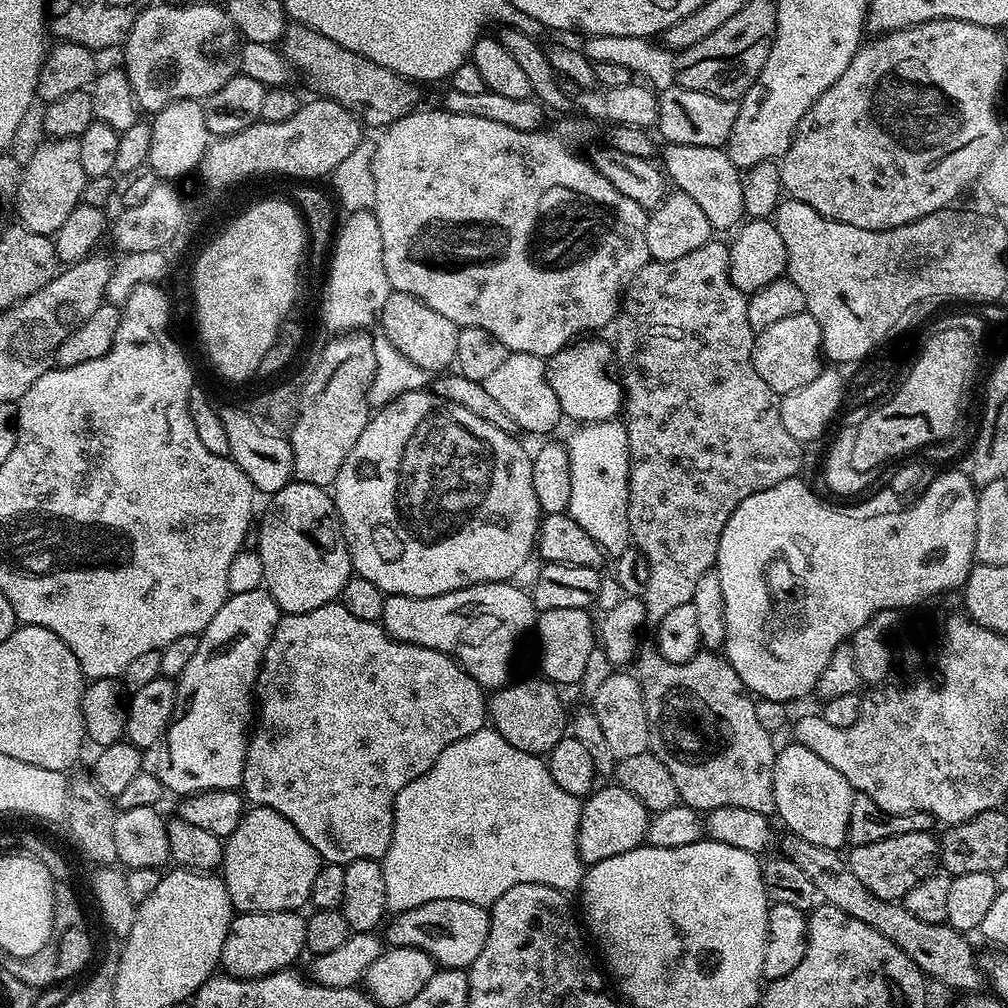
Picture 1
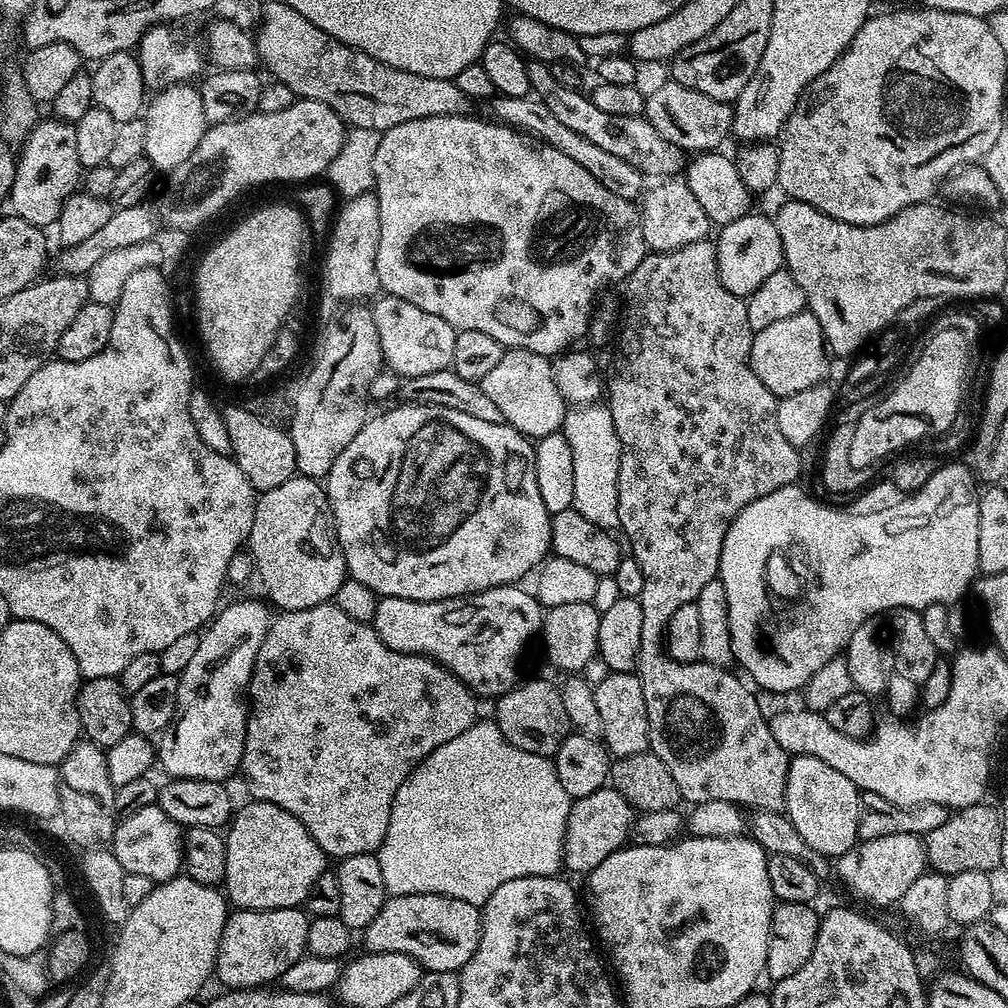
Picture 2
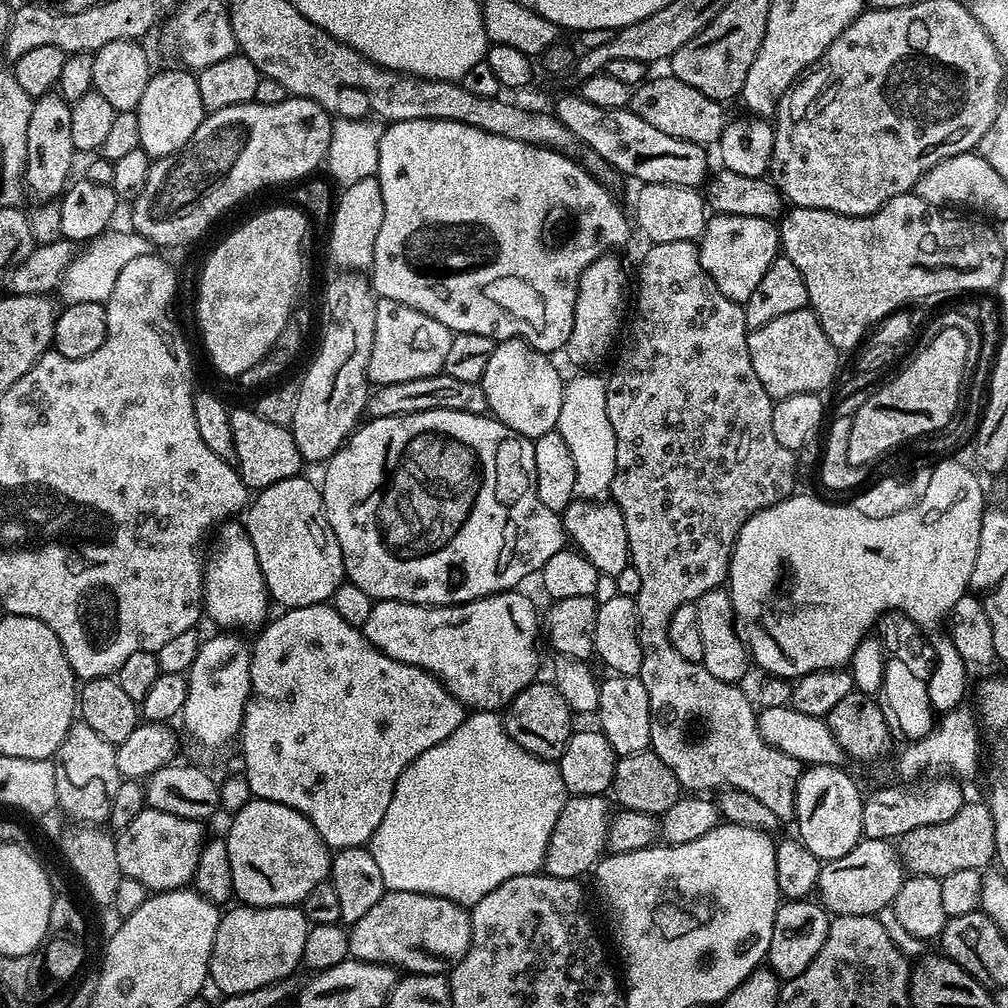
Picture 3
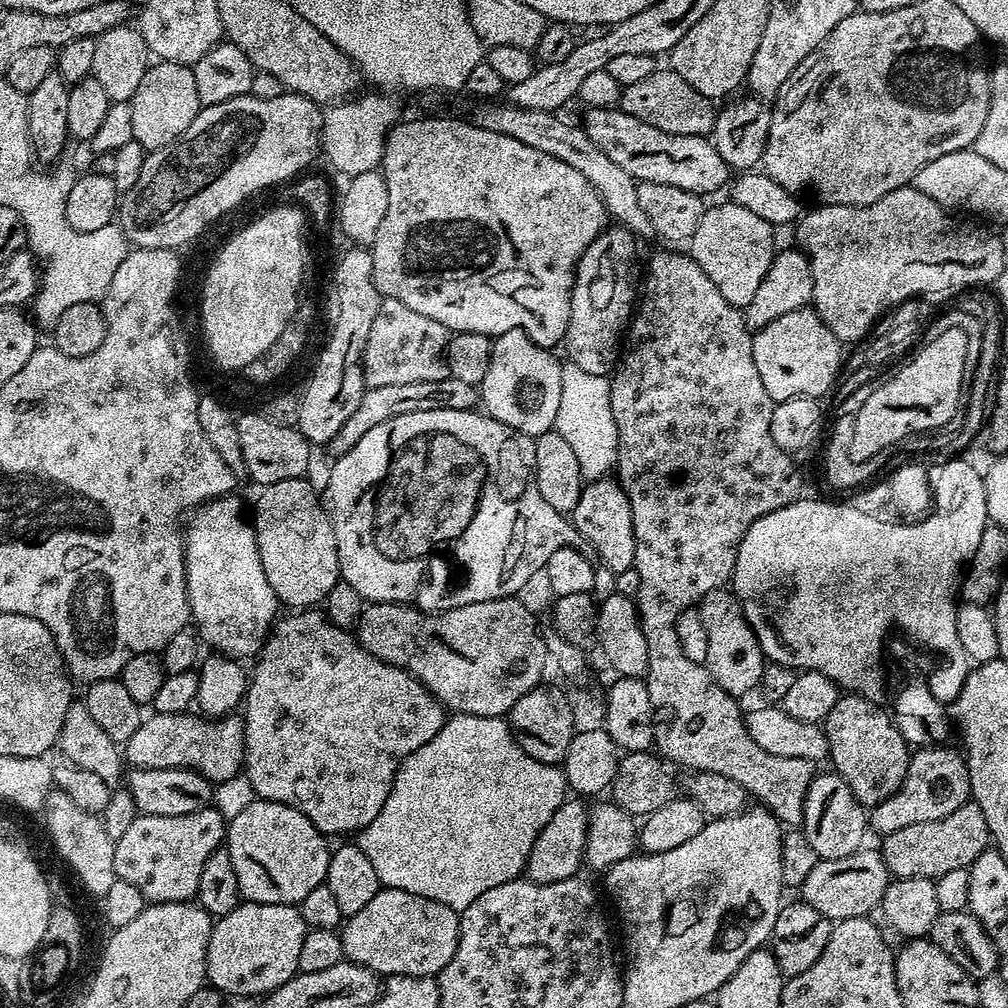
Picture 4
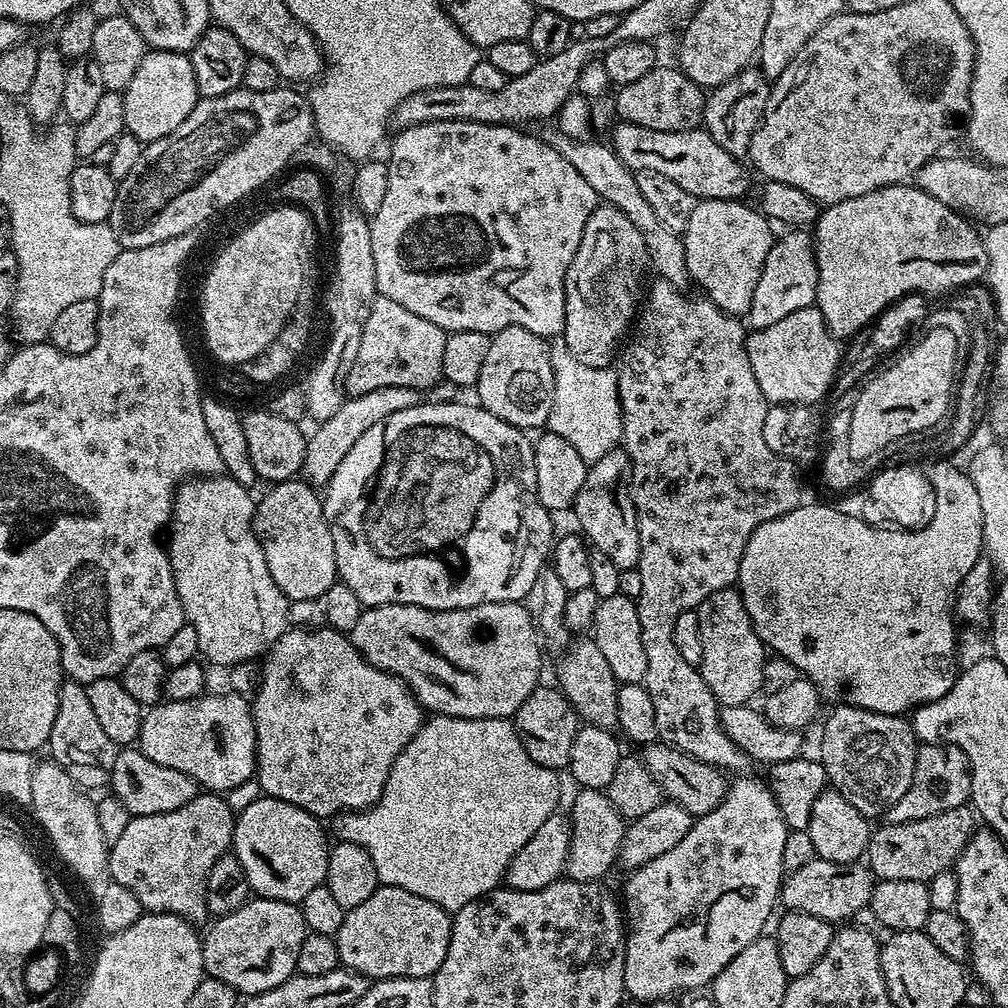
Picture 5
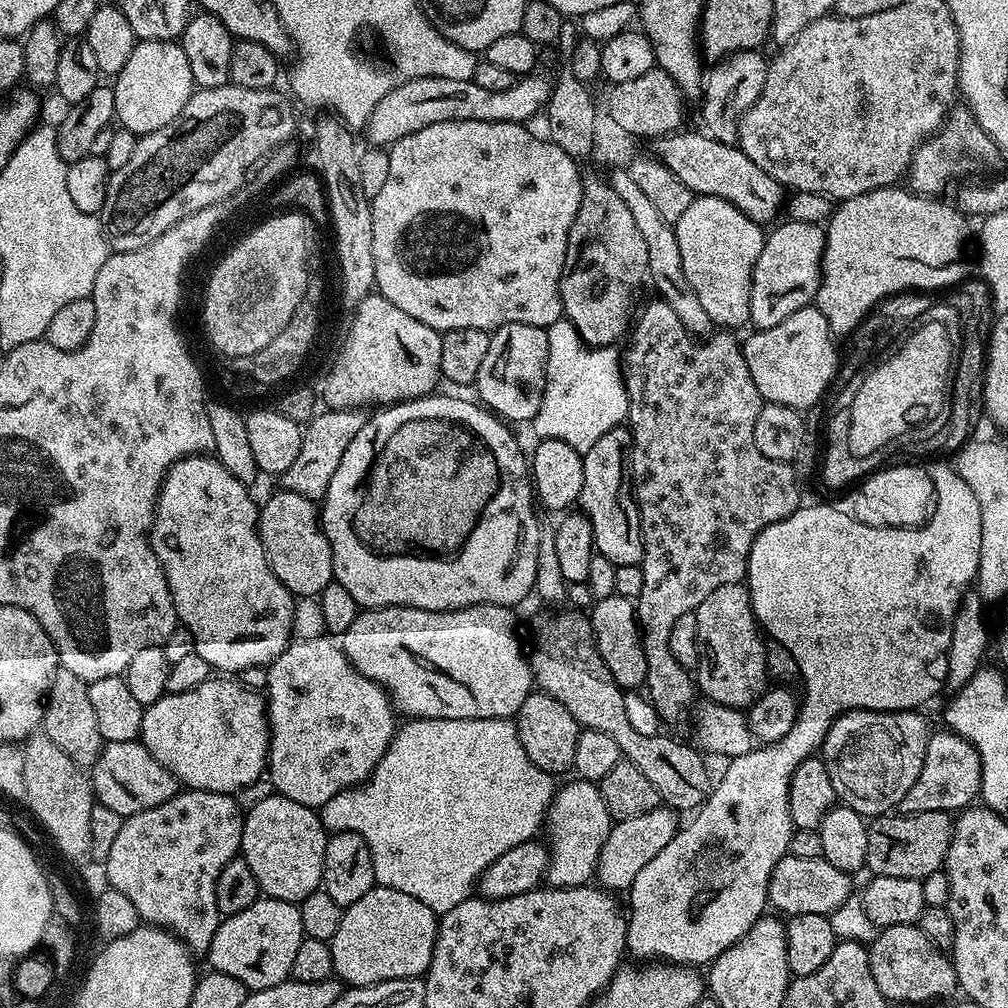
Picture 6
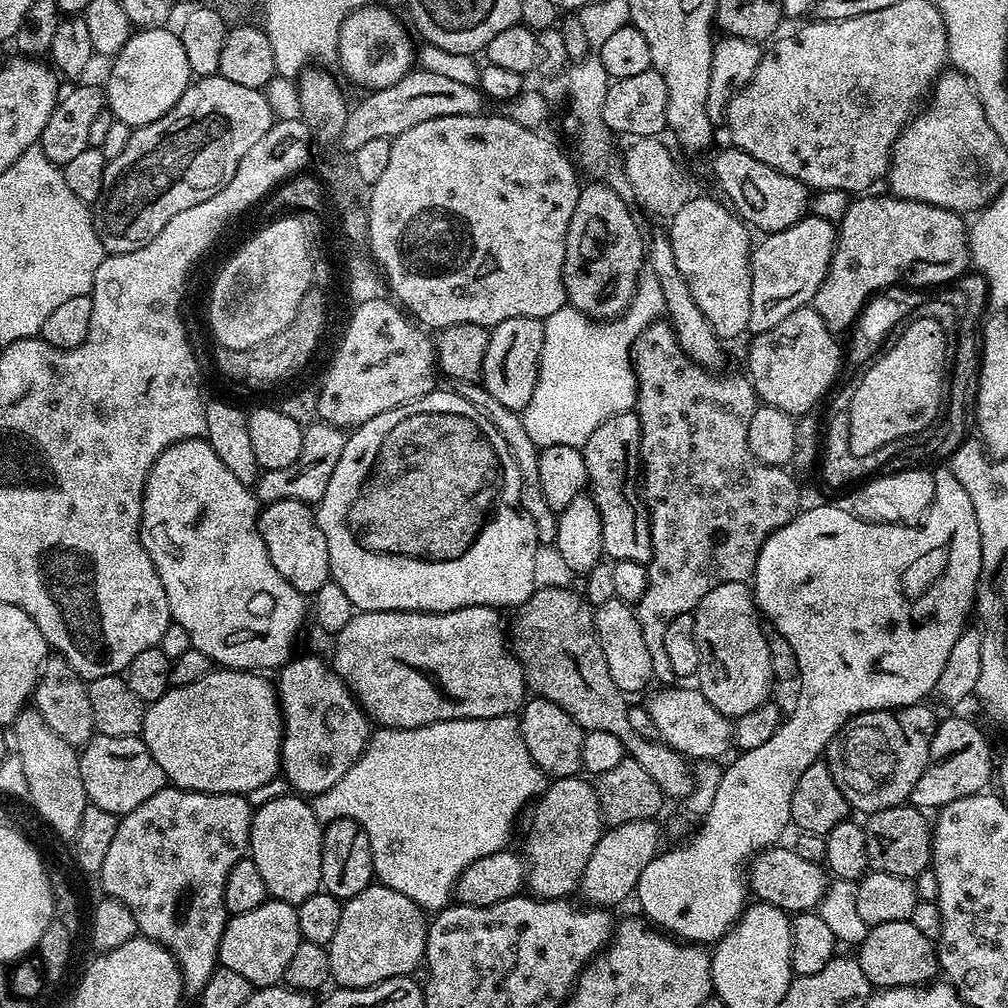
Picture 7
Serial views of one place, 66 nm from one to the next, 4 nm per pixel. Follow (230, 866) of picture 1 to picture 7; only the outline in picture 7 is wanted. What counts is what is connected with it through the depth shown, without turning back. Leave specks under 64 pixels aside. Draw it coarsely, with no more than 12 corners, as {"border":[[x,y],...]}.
{"border":[[299,794],[253,811],[248,852],[271,899],[321,891],[320,819]]}

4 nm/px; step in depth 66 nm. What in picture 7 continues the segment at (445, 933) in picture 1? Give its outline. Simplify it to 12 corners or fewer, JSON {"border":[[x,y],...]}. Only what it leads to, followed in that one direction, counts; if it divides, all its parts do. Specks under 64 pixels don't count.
{"border":[[373,882],[326,945],[339,987],[412,976],[429,921]]}

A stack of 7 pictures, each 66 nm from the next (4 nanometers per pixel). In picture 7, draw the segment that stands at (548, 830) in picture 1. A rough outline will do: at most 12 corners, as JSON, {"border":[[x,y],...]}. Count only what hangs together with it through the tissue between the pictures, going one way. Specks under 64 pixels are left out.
{"border":[[515,715],[371,733],[310,803],[425,913],[548,787]]}

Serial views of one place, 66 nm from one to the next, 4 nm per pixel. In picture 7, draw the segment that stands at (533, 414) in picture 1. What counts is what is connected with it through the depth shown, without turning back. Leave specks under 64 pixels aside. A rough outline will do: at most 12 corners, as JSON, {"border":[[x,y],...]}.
{"border":[[544,321],[489,331],[482,385],[522,410],[538,382]]}

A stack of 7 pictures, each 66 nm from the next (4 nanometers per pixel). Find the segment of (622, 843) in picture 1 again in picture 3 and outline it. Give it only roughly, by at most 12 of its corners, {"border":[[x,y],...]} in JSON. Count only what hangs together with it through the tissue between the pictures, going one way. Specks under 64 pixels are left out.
{"border":[[569,796],[543,871],[595,869],[614,815],[604,796]]}

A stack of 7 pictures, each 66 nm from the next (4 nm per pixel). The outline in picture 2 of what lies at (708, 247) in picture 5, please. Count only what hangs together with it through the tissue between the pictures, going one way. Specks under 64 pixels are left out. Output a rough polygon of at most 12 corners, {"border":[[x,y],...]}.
{"border":[[771,215],[719,229],[716,269],[745,298],[785,267]]}

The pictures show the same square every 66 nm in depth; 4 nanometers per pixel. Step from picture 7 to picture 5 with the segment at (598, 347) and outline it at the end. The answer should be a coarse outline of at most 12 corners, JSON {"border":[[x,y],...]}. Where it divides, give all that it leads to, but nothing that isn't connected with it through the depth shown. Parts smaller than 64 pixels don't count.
{"border":[[551,345],[546,428],[590,465],[624,434],[616,374]]}

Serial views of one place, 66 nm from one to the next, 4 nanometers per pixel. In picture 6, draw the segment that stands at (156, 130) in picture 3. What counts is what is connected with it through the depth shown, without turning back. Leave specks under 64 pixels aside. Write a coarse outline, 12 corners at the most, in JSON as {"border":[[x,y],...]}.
{"border":[[176,40],[137,42],[111,87],[137,138],[182,114],[194,91]]}

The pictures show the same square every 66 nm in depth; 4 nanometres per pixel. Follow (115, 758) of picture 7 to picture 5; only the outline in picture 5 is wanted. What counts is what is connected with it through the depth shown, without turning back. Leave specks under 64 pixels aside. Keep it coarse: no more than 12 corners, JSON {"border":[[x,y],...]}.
{"border":[[139,747],[117,751],[110,792],[134,817],[198,795],[182,770]]}

